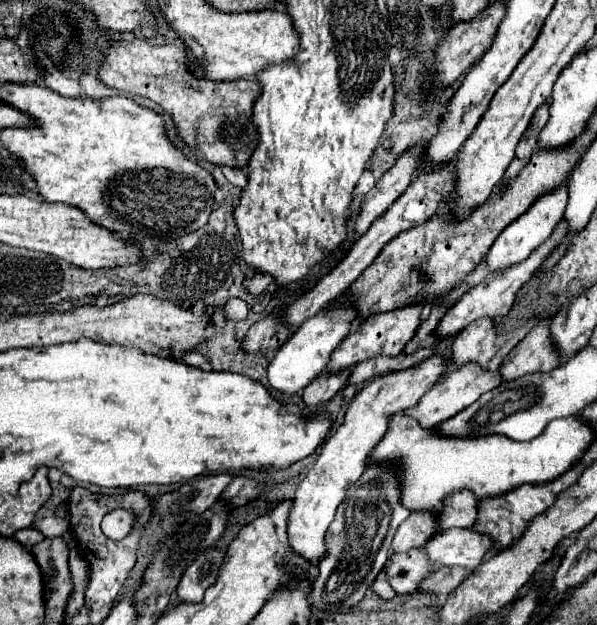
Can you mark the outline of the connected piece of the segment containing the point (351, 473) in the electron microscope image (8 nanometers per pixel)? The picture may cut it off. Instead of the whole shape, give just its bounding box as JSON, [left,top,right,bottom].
[288,356,444,562]

